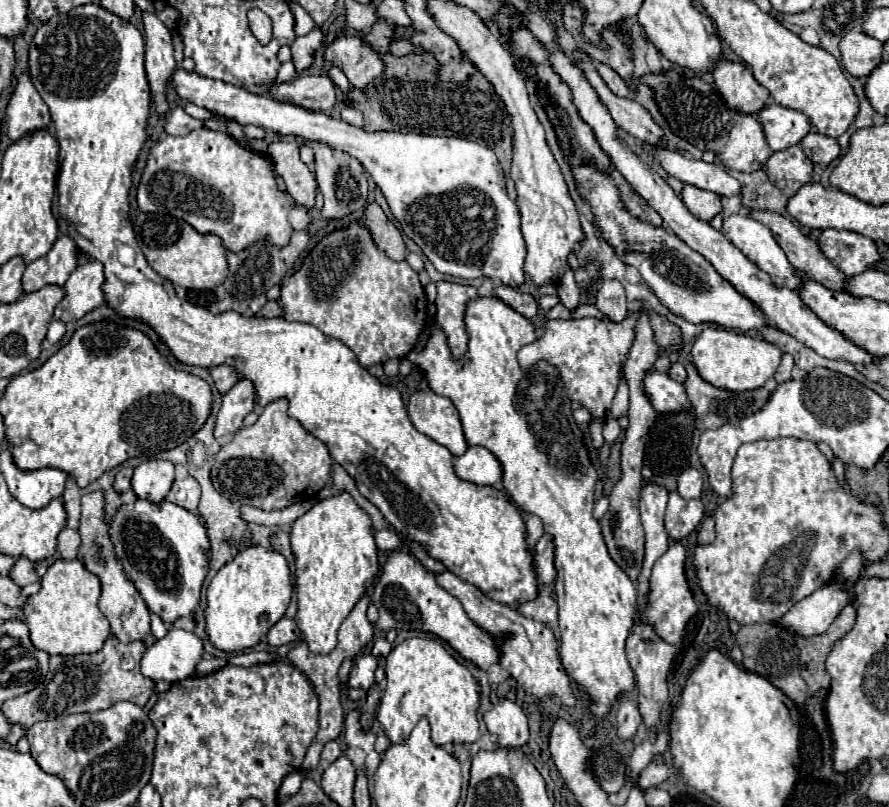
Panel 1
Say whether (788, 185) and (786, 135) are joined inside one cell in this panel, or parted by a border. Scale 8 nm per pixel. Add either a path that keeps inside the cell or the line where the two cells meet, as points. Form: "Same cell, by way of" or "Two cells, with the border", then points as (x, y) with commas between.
Two cells, with the border (775, 152), (783, 151), (784, 149), (788, 149), (788, 147), (793, 147), (800, 144)

